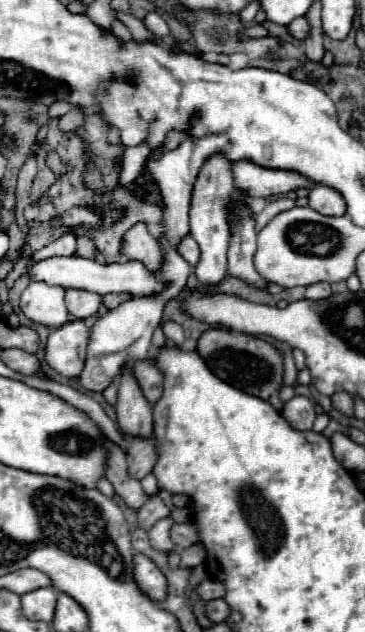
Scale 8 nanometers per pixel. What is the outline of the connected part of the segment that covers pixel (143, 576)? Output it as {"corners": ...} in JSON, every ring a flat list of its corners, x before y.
{"corners":[[136,554,134,558,134,578,140,586,140,590,150,596,154,602,166,600,166,576,160,572,160,568,142,554]]}

